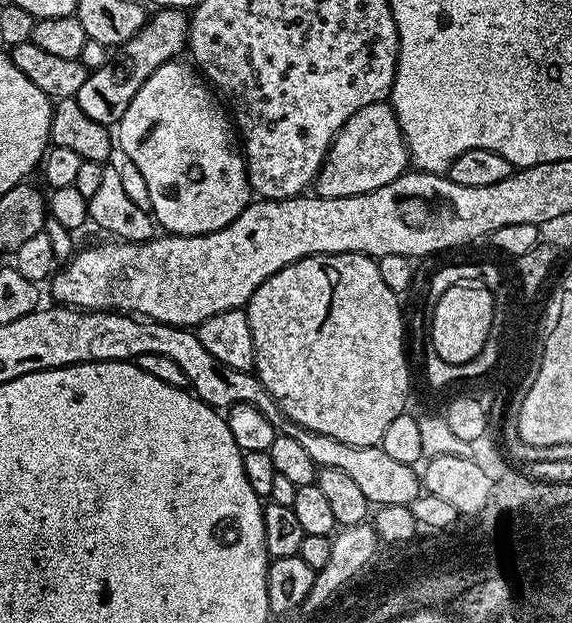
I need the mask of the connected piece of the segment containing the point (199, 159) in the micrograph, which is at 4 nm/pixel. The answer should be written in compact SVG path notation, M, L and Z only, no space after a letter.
M180 61L162 64L148 77L146 84L138 88L134 100L130 100L118 123L118 146L136 165L144 181L144 190L148 193L150 213L167 233L209 234L218 228L226 228L226 224L230 224L247 208L250 201L248 167L238 145L229 111L218 101L209 83L187 61Z

